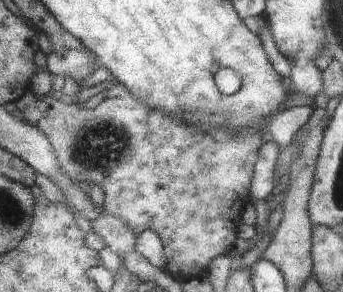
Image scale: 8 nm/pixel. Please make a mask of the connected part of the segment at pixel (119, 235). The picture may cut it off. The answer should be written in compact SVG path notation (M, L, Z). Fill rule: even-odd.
M104 212L90 222L90 232L98 234L104 240L105 246L115 253L134 251L136 234L124 219Z

